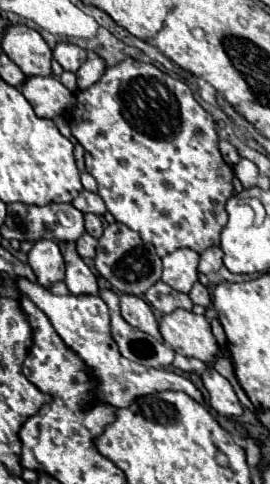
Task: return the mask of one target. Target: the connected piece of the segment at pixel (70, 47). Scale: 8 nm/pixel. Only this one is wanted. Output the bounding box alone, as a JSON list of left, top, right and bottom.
[53,42,87,72]

